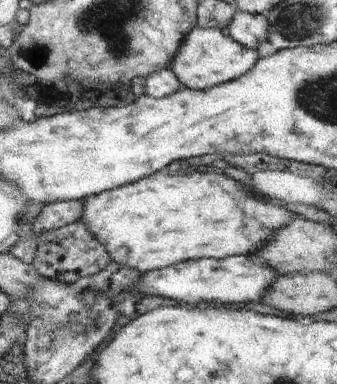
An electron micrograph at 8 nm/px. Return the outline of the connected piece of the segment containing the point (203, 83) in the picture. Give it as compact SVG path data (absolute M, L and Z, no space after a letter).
M197 24L179 42L179 47L169 62L169 68L182 86L203 91L227 83L246 74L259 61L258 51L243 47L220 29L202 28Z

